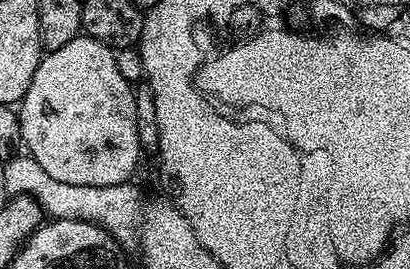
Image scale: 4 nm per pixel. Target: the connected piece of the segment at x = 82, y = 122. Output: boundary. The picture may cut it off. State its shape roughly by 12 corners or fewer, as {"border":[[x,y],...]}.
{"border":[[87,35],[41,56],[18,112],[50,179],[125,184],[133,82]]}

